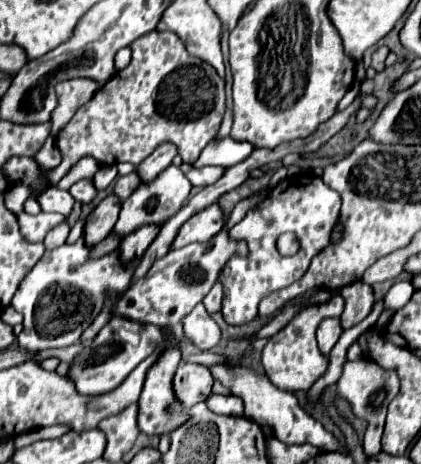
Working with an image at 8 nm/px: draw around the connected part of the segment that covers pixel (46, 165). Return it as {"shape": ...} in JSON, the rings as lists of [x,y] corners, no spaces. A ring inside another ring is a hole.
{"shape":[[[52,136],[46,138],[42,148],[36,152],[34,160],[36,160],[38,168],[42,168],[42,172],[48,172],[48,170],[56,168],[62,162],[62,154],[60,154],[60,150],[56,146],[56,140]]]}

